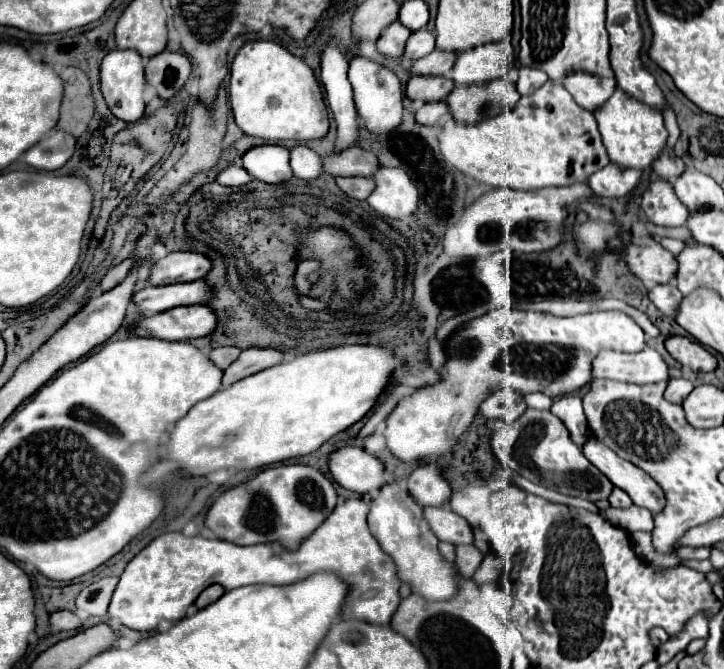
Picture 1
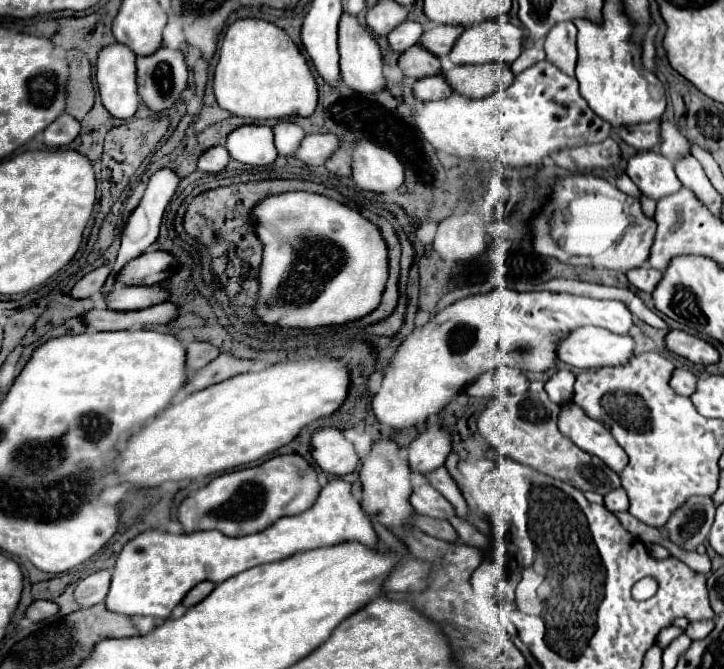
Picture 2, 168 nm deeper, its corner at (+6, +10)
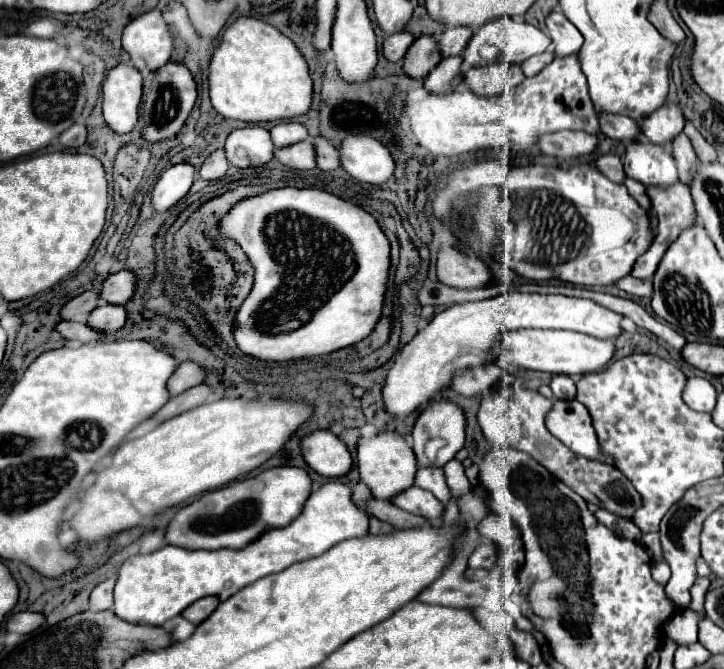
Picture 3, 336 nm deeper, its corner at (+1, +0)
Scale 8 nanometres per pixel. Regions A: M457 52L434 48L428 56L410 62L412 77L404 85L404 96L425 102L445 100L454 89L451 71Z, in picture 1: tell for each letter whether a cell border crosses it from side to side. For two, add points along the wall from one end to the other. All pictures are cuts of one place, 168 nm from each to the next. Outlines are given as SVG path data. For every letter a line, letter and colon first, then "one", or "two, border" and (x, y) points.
A: two, border (412, 75), (430, 74), (450, 77)

